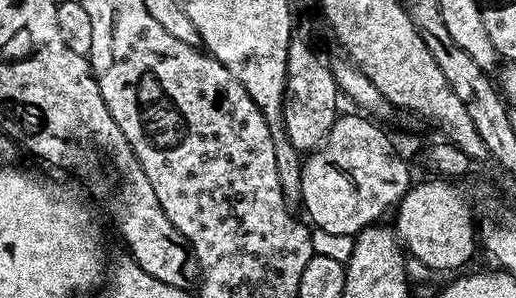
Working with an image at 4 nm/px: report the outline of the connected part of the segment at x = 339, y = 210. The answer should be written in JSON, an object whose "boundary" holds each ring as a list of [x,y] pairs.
{"boundary":[[[346,114],[339,115],[335,120],[332,130],[326,135],[326,140],[320,147],[315,148],[313,152],[309,153],[305,157],[302,166],[301,176],[301,205],[305,208],[309,217],[307,219],[317,228],[326,230],[331,234],[344,234],[355,236],[359,234],[363,229],[379,223],[379,220],[384,214],[389,215],[396,207],[397,204],[402,201],[404,194],[412,187],[412,179],[410,180],[410,164],[408,160],[399,154],[395,148],[395,141],[390,138],[389,134],[381,128],[381,123],[375,122],[373,119],[367,118],[362,114],[354,114],[358,116],[346,116]]]}

